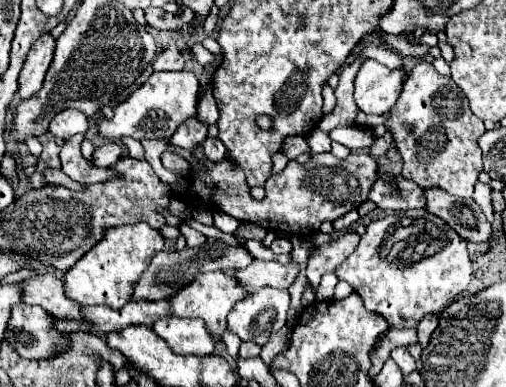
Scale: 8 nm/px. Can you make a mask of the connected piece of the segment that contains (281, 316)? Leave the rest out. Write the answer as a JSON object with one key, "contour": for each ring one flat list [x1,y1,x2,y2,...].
{"contour":[[264,287,256,293,256,299,242,299,234,305,228,315,228,329,242,341,264,345,286,323,288,305,288,291]]}

